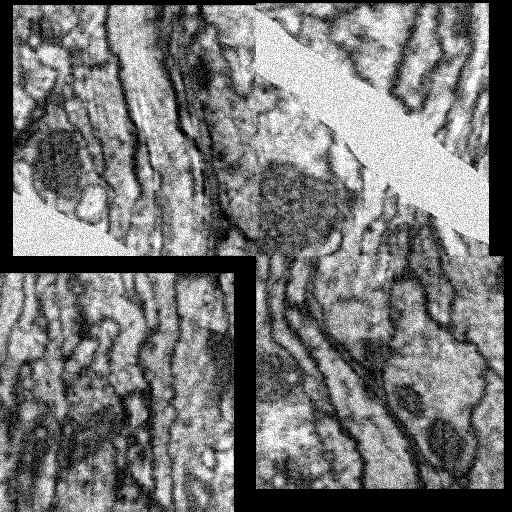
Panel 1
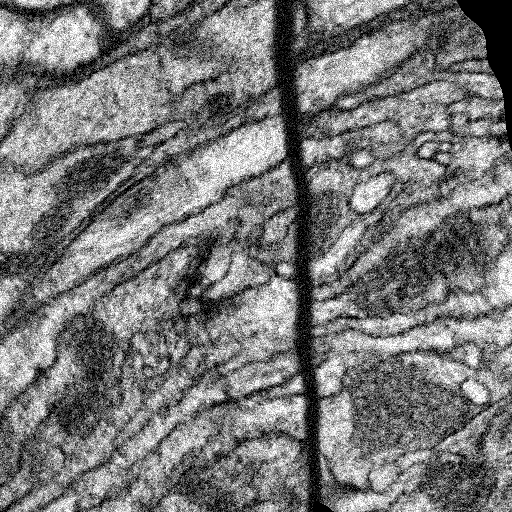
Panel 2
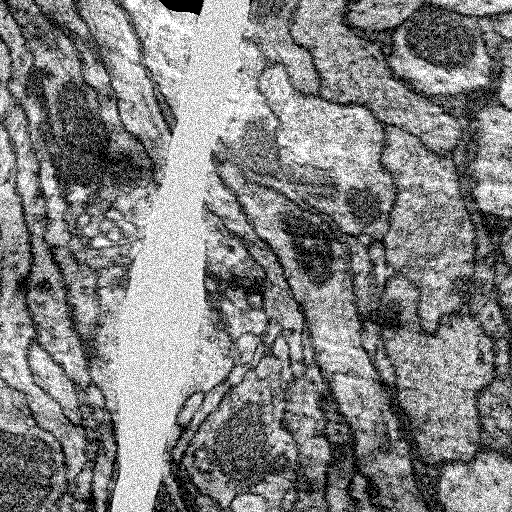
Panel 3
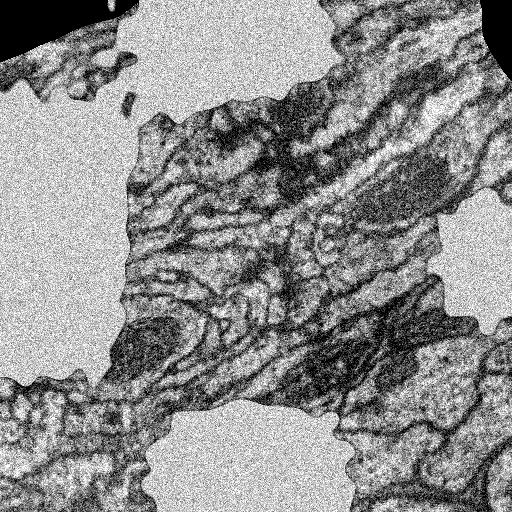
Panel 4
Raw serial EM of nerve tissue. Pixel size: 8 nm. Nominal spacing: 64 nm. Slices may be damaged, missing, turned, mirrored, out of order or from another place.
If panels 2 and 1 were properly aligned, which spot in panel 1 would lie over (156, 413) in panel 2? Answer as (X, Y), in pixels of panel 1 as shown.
(177, 428)

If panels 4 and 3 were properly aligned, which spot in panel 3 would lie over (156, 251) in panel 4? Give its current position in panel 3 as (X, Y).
(108, 408)

